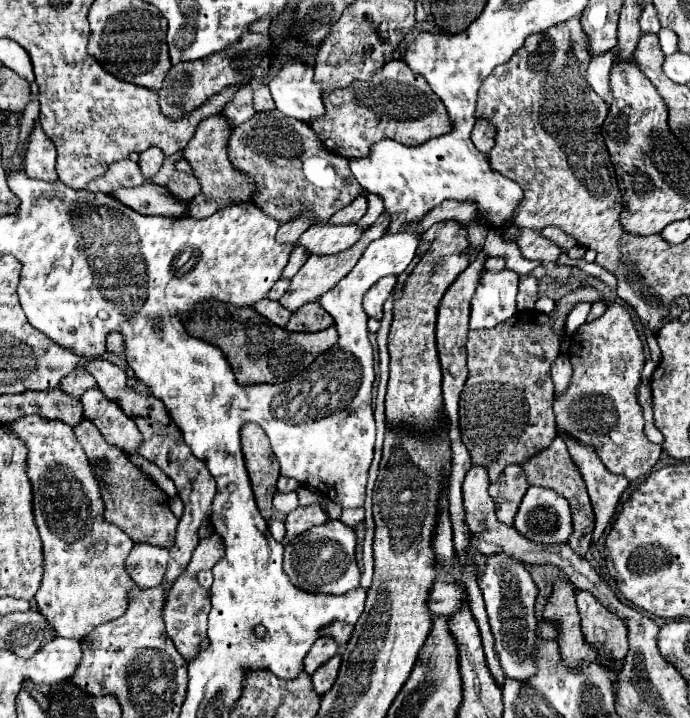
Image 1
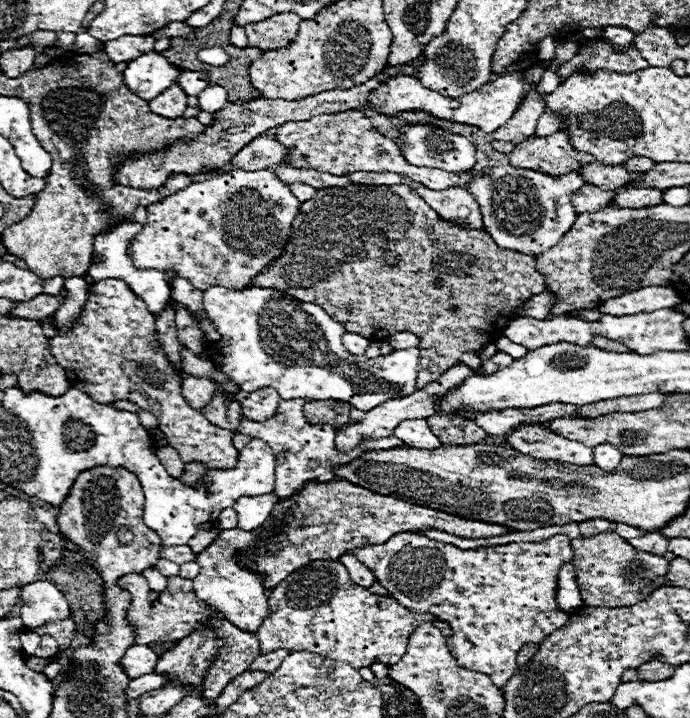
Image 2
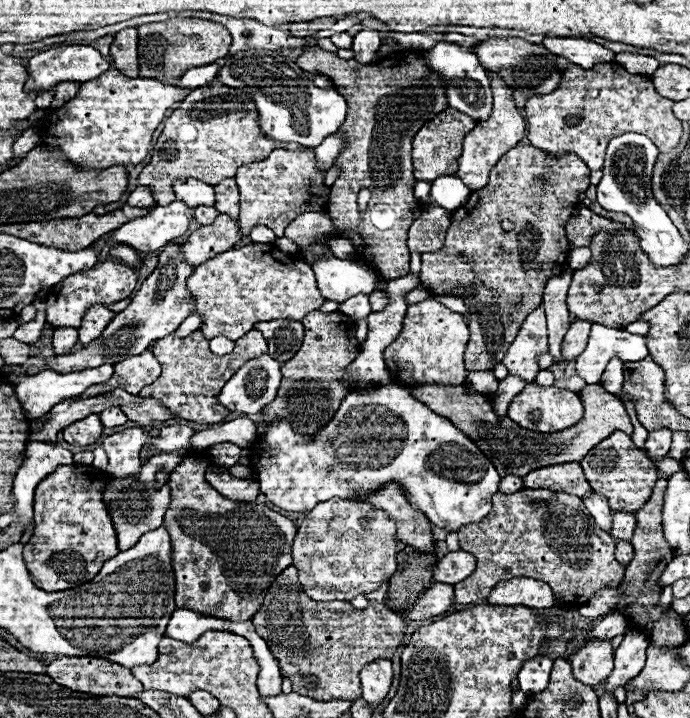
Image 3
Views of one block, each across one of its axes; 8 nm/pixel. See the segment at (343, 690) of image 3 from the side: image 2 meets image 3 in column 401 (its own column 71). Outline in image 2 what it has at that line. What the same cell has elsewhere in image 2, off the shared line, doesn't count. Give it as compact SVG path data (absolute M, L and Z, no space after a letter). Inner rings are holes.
M66 618L64 622L48 622L40 628L34 630L36 634L44 636L52 636L56 642L58 642L58 654L62 654L70 644L72 644L72 638L74 638L74 632L76 632L76 624L72 618Z

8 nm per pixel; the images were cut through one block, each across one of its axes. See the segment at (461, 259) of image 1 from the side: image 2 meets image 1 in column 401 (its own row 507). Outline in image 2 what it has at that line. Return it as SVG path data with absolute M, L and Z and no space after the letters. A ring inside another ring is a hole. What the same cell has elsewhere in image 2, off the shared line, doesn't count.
M336 480L330 484L308 482L306 488L296 496L294 516L298 516L298 524L286 524L284 532L276 540L260 546L258 558L252 554L242 558L246 566L268 574L268 578L264 580L266 588L278 586L280 580L312 560L338 560L344 552L370 544L382 544L398 532L422 532L426 528L436 528L462 538L488 538L512 532L506 526L464 520L440 510L404 502L400 498L382 496L372 490L352 486L344 480Z

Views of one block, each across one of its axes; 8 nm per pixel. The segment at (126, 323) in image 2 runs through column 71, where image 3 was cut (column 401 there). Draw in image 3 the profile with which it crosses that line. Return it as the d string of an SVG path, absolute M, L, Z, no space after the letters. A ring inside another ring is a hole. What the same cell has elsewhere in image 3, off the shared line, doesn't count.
M436 300L410 304L400 336L384 352L392 382L400 386L408 386L412 382L436 382L444 386L458 386L468 376L468 370L462 362L468 336L470 332L462 314L448 310Z

